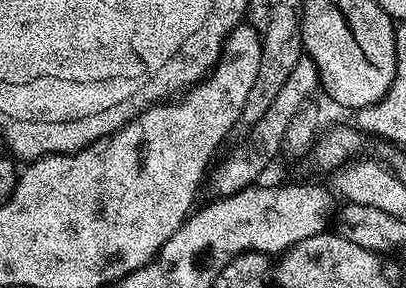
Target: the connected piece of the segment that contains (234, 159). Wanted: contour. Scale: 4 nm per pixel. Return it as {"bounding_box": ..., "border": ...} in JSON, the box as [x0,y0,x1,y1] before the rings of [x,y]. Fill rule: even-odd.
{"bounding_box":[208,56,319,198],"border":[[[305,56],[296,60],[296,65],[292,67],[288,81],[280,87],[280,92],[276,95],[276,100],[272,100],[268,112],[264,112],[264,116],[257,121],[252,132],[248,132],[248,136],[239,138],[233,143],[235,146],[231,148],[230,155],[219,166],[217,163],[213,167],[208,178],[208,186],[210,182],[210,186],[215,190],[218,198],[232,196],[244,188],[255,185],[261,179],[258,177],[269,168],[270,161],[276,156],[279,157],[284,132],[288,129],[292,116],[296,116],[296,112],[300,112],[300,108],[307,105],[313,99],[310,97],[314,93],[317,95],[319,90],[318,73],[314,61]]]}

